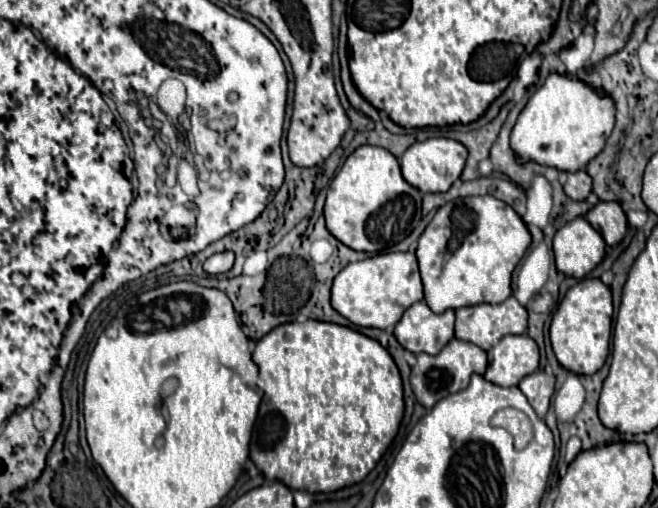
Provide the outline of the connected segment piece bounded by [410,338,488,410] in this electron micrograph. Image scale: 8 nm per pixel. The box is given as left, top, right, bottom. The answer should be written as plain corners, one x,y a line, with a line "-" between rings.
452,338
440,354
430,356
430,354
418,354
418,364
412,368
410,374
410,386
412,392
416,396
416,400
424,406
424,408
432,408
438,400
442,400
448,394
460,392
468,386
470,376
472,374
484,374
486,372
486,352
482,348
478,348
476,344

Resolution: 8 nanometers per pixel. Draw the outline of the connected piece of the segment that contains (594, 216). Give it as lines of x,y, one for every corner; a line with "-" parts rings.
598,202
586,214
586,220
590,222
590,226
594,230
598,230
602,234
602,238
608,246
618,244
628,230
626,214
618,202

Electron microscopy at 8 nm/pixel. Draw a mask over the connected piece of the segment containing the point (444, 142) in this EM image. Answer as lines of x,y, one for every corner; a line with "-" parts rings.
428,138
424,142
416,142
400,158
402,176
410,186
418,188
420,192
432,192
432,194
446,192
454,184
454,180
460,178
466,154
468,154
466,148
450,138

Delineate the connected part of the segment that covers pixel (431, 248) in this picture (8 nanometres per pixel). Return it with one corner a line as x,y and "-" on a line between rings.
466,196
444,204
418,240
416,260
424,284
424,302
434,314
474,304
500,304
512,294
512,270
530,246
522,218
492,196

